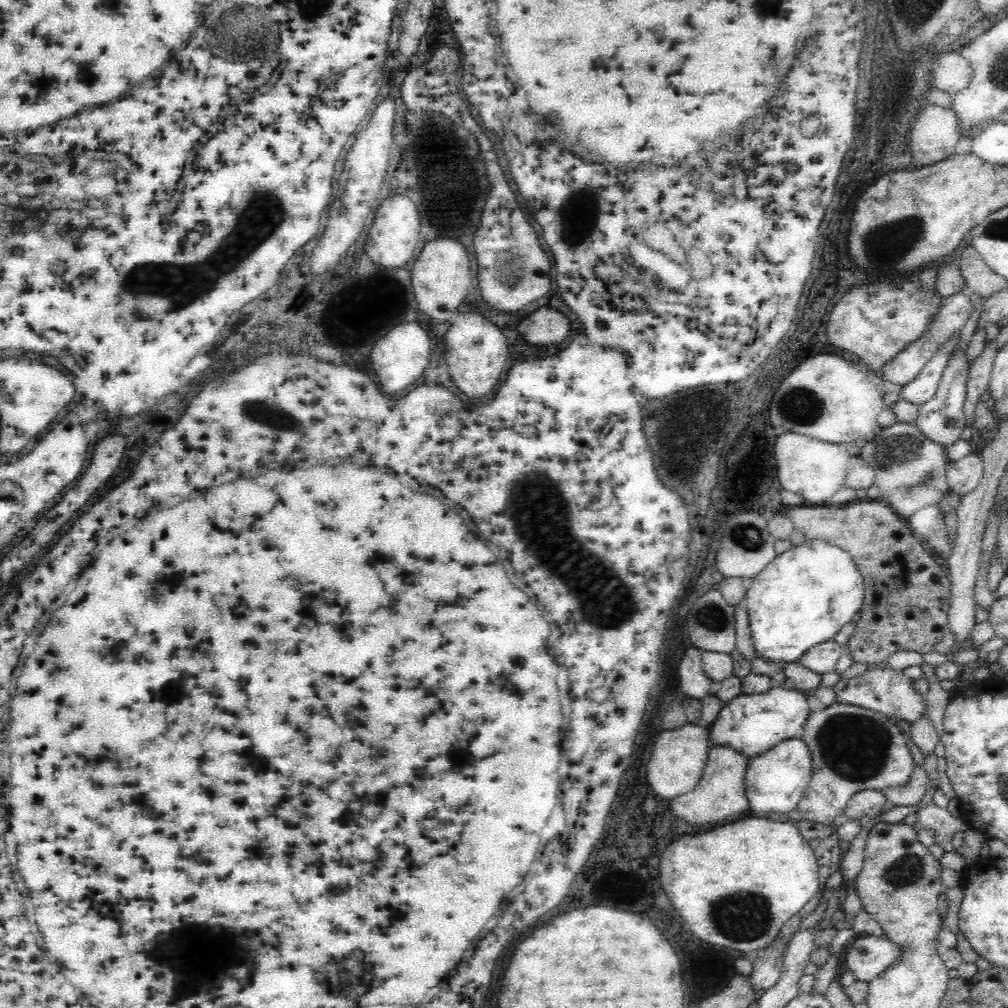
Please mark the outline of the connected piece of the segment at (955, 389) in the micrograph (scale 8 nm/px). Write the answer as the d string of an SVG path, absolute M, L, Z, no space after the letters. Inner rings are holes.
M961 349L953 353L944 367L939 387L928 402L919 405L919 415L914 422L915 426L926 436L926 438L946 448L960 439L963 429L967 426L964 416L964 401L966 398L966 382L970 372L970 364L966 357L966 351Z

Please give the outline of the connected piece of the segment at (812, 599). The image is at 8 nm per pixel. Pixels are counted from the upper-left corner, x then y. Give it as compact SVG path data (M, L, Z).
M824 540L804 541L776 555L750 582L743 604L748 612L755 654L766 660L797 662L813 646L832 641L844 624L854 623L864 604L864 580L852 555Z

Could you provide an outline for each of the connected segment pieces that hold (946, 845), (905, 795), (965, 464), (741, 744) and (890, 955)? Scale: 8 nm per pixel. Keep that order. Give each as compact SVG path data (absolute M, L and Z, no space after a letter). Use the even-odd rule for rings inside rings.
M933 802L924 806L924 808L920 808L916 812L916 816L922 827L934 831L936 844L948 852L953 850L951 844L953 834L958 831L964 832L971 827L963 818L952 817L947 809L940 808Z
M915 764L907 783L904 786L886 788L883 792L884 797L896 806L916 805L925 794L928 781L929 779L923 766Z
M975 450L961 460L949 463L945 474L951 492L960 497L972 492L983 478L983 463L979 451Z
M770 687L760 694L740 693L718 712L709 726L710 746L726 745L742 751L748 758L770 750L779 742L792 737L801 737L810 714L808 695L800 689Z
M864 935L848 946L842 962L846 962L846 968L852 971L855 981L870 982L883 974L900 956L901 947L888 938Z

